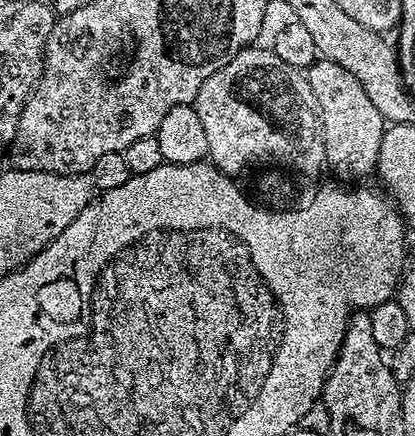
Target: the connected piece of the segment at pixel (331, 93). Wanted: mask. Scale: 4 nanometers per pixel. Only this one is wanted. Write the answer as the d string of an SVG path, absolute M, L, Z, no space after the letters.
M328 58L312 62L305 73L309 88L313 88L313 100L317 100L329 170L331 166L335 174L367 174L370 170L372 173L379 161L385 123L365 88L361 88L361 80Z

